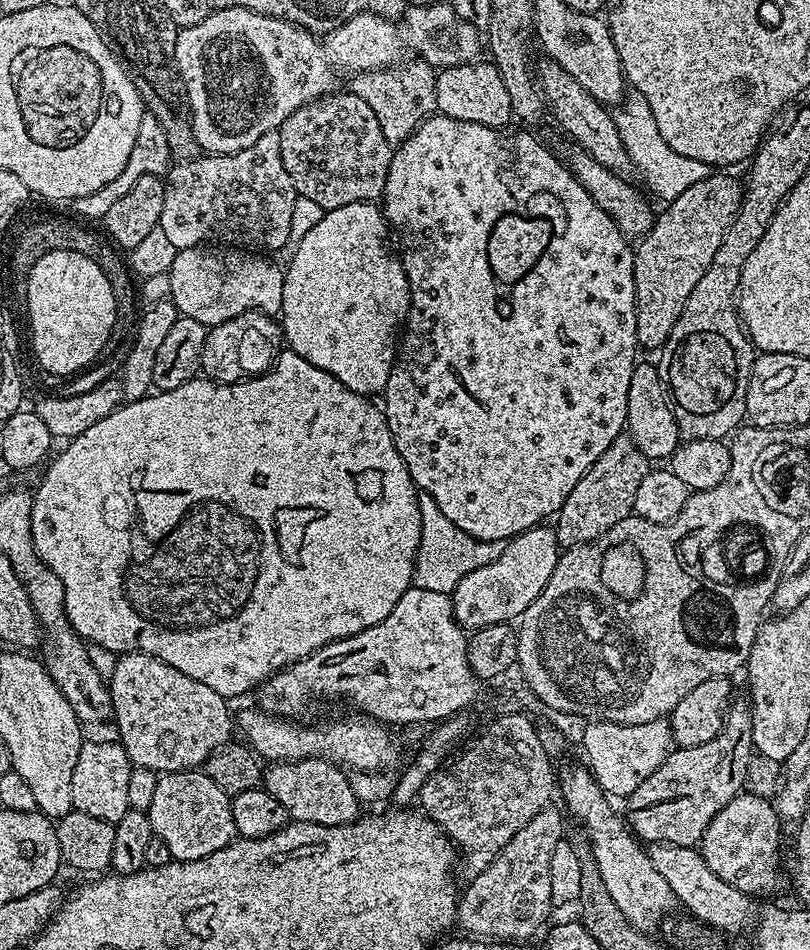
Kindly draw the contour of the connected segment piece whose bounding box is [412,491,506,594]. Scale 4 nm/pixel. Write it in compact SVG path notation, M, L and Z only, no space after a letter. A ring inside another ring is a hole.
M417 491L418 514L422 514L422 538L418 542L416 551L416 565L412 571L413 585L422 590L438 590L451 594L456 588L456 583L470 570L478 570L482 566L490 566L498 554L502 554L506 544L502 540L479 540L466 530L458 530L442 510L438 510L438 502L429 492Z

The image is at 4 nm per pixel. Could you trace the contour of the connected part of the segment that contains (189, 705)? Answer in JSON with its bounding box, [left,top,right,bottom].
[109,653,234,774]

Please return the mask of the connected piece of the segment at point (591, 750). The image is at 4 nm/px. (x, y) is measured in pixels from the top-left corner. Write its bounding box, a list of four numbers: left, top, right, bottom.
[584,719,673,798]

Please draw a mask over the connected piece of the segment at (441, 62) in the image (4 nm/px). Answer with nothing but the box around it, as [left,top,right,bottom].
[176,2,482,154]

